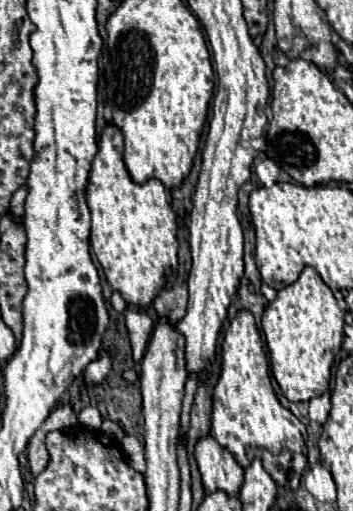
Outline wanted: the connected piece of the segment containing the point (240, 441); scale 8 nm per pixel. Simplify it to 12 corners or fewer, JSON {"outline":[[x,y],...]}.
{"outline":[[253,313],[223,337],[211,435],[299,487],[307,429],[275,397]]}

